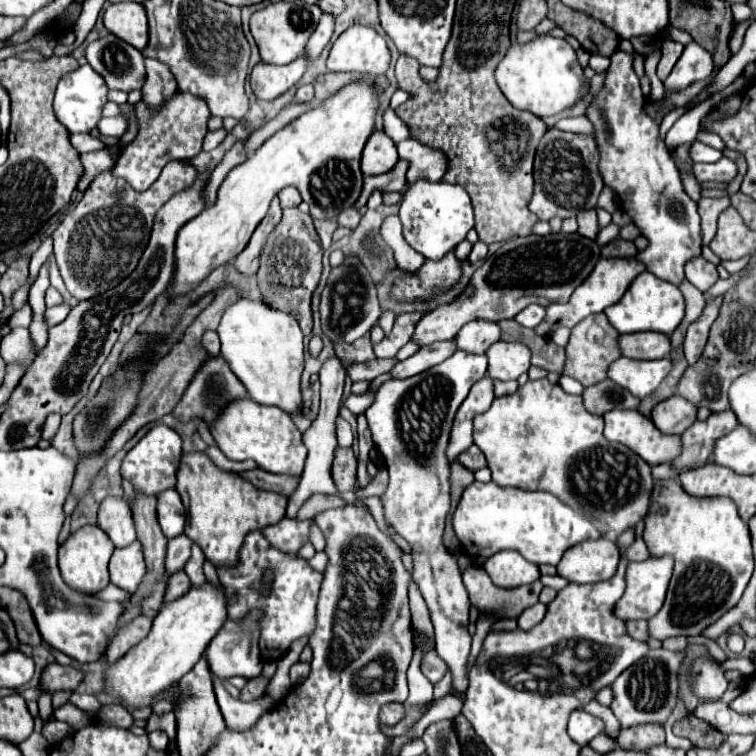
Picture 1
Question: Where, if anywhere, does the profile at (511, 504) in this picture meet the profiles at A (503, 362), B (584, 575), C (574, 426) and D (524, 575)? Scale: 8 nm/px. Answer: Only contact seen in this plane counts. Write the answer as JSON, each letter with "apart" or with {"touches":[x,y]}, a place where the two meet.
{"A":"apart","B":{"touches":[576,544]},"C":{"touches":[556,498]},"D":{"touches":[515,551]}}

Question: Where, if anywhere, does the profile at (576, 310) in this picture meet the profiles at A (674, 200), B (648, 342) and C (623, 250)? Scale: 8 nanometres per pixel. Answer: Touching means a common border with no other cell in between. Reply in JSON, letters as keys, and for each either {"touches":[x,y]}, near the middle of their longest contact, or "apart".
{"A":{"touches":[641,262]},"B":"apart","C":{"touches":[618,256]}}

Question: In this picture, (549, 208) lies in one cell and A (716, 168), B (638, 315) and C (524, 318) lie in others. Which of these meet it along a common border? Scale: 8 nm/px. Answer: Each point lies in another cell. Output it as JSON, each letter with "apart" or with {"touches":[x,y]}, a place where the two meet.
{"A":"apart","B":"apart","C":"apart"}

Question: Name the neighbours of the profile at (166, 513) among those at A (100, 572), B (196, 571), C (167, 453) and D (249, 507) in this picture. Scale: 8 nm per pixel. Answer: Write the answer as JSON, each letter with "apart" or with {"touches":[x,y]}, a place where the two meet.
{"A":"apart","B":"apart","C":{"touches":[165,490]},"D":{"touches":[184,506]}}

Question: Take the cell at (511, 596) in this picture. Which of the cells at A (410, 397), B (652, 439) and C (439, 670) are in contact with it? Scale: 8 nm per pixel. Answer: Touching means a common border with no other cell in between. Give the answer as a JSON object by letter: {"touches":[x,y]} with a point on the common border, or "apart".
{"A":{"touches":[466,589]},"B":"apart","C":"apart"}

